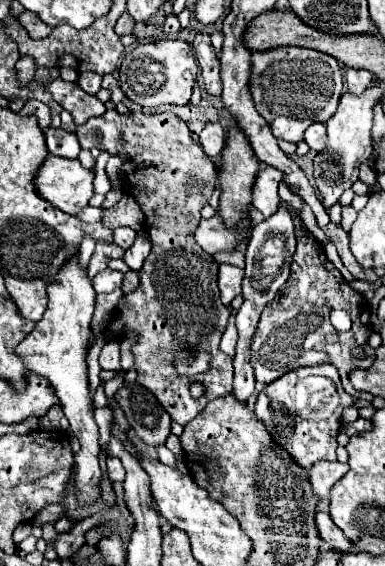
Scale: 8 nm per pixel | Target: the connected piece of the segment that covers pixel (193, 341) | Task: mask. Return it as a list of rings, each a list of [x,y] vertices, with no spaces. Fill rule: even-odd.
[[[111,108],[103,116],[97,116],[87,124],[79,126],[77,138],[85,150],[99,146],[107,150],[111,156],[119,156],[125,160],[121,168],[123,190],[127,190],[141,206],[141,212],[145,214],[145,232],[149,234],[151,240],[151,254],[147,256],[143,268],[139,270],[139,286],[137,290],[123,294],[121,300],[117,302],[113,318],[105,328],[107,340],[121,340],[127,338],[129,334],[137,336],[137,342],[131,346],[131,352],[135,356],[137,382],[141,382],[157,396],[159,404],[169,412],[171,420],[185,426],[207,406],[207,402],[215,400],[217,396],[229,394],[229,390],[233,388],[233,358],[219,350],[219,340],[231,316],[229,308],[219,298],[217,288],[219,264],[213,260],[211,254],[201,252],[201,248],[197,248],[197,242],[193,240],[193,228],[197,228],[201,220],[199,212],[209,202],[213,190],[217,188],[217,166],[203,152],[203,148],[197,142],[193,142],[187,124],[171,112],[145,114],[141,110],[129,110],[127,114],[119,114]],[[95,130],[101,132],[101,138],[95,138]],[[181,348],[209,348],[209,352],[213,352],[213,368],[205,376],[193,378],[173,376],[173,364],[169,364],[169,360],[173,360],[175,352],[179,352]],[[193,382],[203,384],[205,388],[203,396],[199,398],[191,396],[189,386]]]

